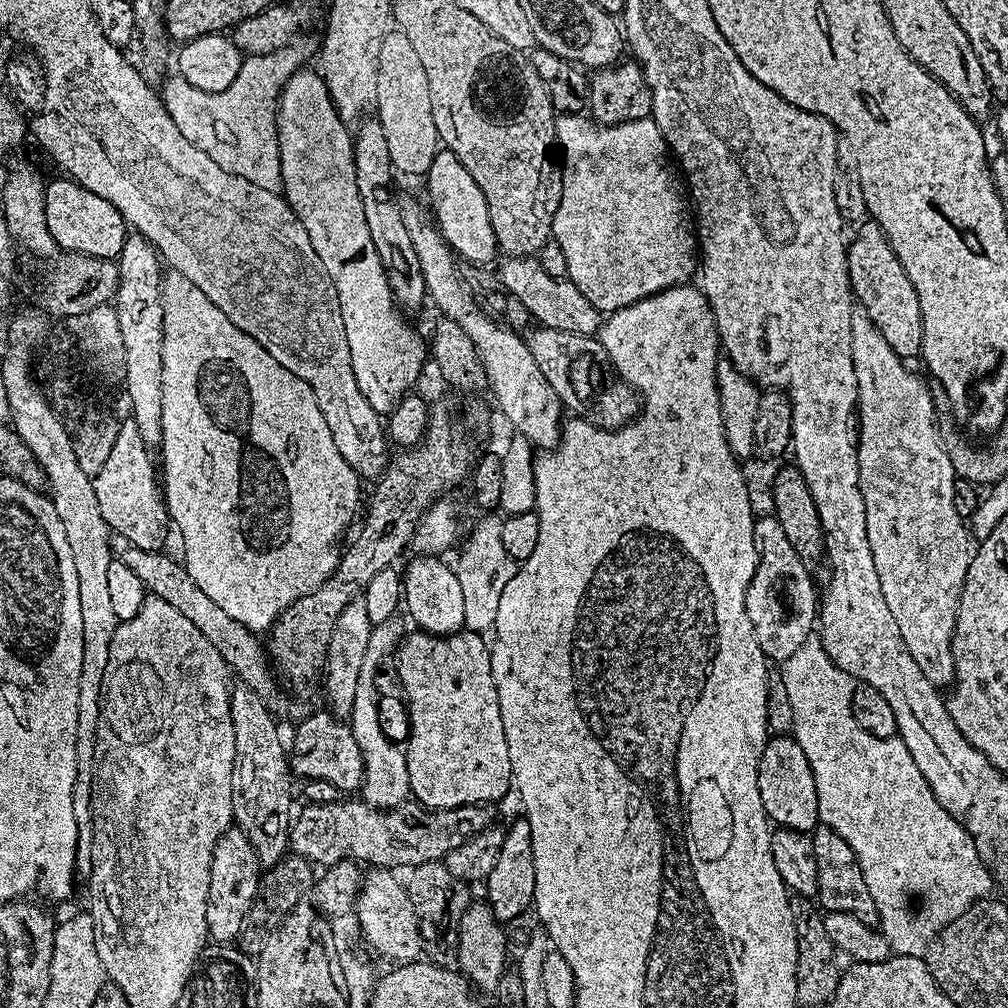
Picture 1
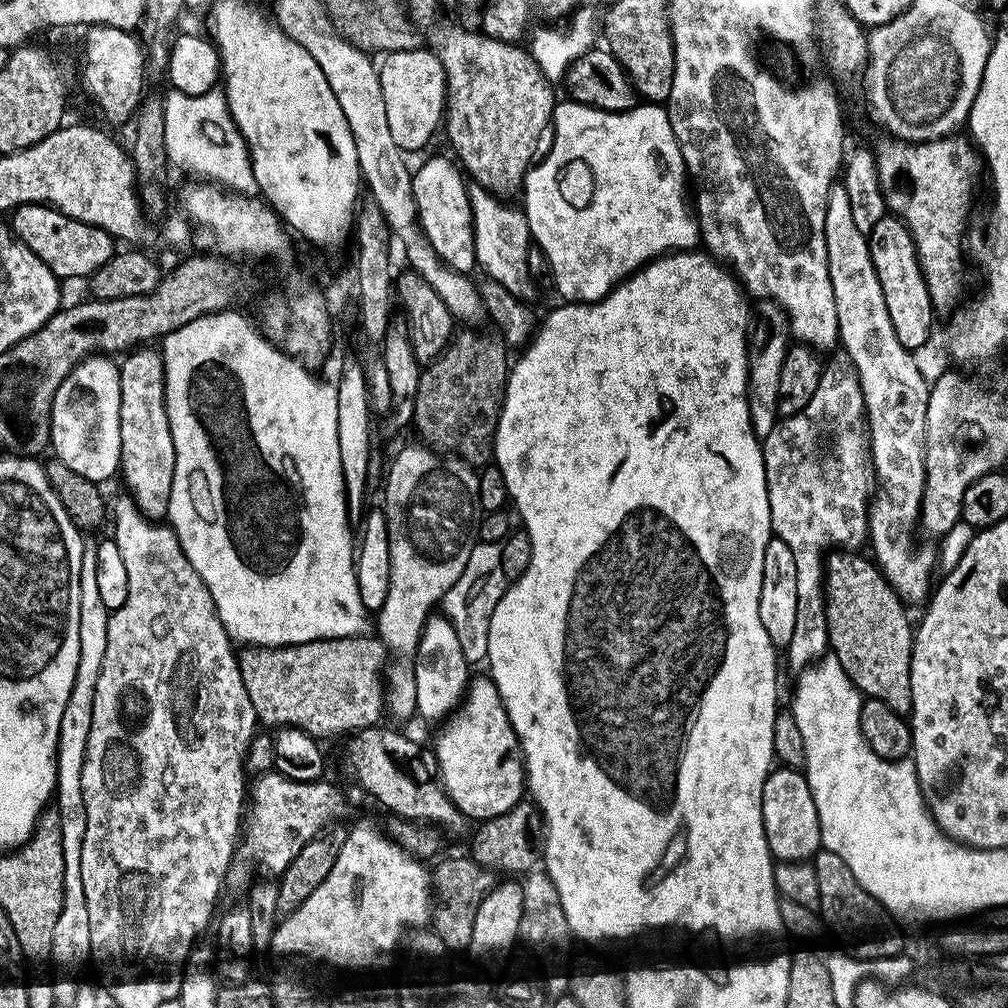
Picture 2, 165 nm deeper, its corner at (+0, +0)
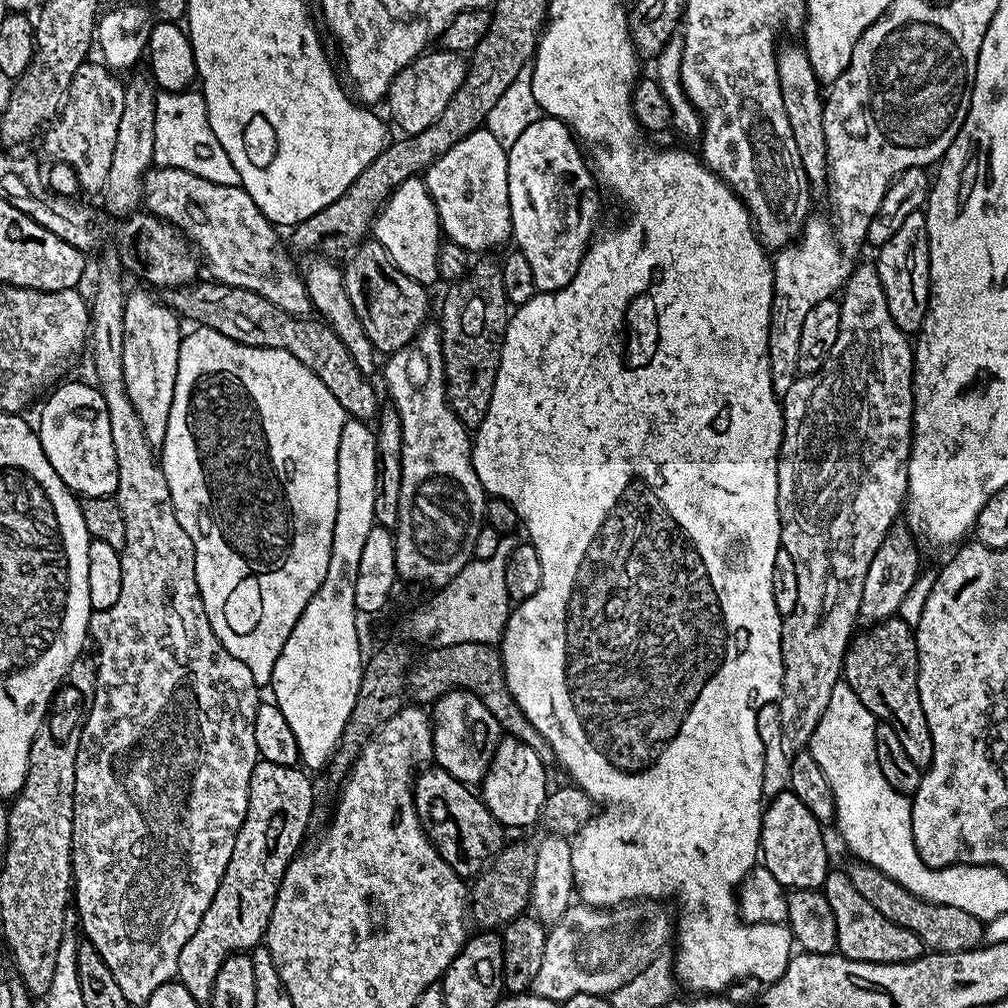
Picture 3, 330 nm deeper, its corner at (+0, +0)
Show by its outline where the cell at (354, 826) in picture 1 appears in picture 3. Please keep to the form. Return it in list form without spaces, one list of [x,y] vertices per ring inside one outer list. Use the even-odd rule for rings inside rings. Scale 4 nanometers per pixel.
[[[257,759],[250,774],[246,818],[238,830],[226,874],[222,874],[222,882],[218,882],[218,890],[210,906],[206,906],[198,930],[194,930],[194,938],[178,954],[178,982],[190,990],[190,998],[198,1006],[207,1005],[222,962],[228,956],[247,953],[265,939],[278,886],[286,866],[301,851],[300,843],[312,816],[312,784],[307,775],[307,771],[291,764],[278,766]]]

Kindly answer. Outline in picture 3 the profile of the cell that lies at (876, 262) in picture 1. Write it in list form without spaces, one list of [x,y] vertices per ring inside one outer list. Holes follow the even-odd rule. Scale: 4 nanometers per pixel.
[[[923,211],[910,214],[906,222],[894,233],[894,238],[886,242],[878,250],[878,258],[874,263],[878,270],[878,278],[882,282],[882,290],[886,294],[886,306],[890,310],[890,318],[906,334],[919,333],[924,326],[928,313],[928,275],[930,274],[930,254],[928,253],[928,231]]]

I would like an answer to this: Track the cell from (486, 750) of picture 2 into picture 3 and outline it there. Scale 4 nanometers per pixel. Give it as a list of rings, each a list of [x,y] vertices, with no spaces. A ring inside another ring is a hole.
[[[510,735],[501,739],[482,781],[482,799],[490,814],[494,814],[494,818],[505,829],[524,828],[541,819],[544,800],[550,791],[544,768],[545,761],[540,760],[536,751],[526,746],[526,742],[515,740]]]

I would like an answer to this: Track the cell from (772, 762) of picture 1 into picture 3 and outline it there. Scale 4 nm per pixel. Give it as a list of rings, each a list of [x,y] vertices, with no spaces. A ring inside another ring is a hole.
[[[791,790],[779,792],[767,801],[762,812],[760,822],[760,852],[762,853],[762,866],[778,878],[778,882],[785,890],[793,888],[823,889],[824,880],[828,877],[830,865],[828,865],[828,848],[824,845],[825,829],[816,820],[814,814],[806,808],[801,798],[795,796]]]

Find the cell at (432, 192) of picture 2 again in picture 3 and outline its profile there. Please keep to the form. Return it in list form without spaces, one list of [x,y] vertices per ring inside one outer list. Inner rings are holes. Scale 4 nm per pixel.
[[[411,176],[395,188],[383,208],[376,213],[370,232],[386,250],[394,266],[402,270],[402,274],[425,286],[432,286],[432,283],[440,280],[436,267],[442,243],[442,229],[428,187],[420,176]]]

